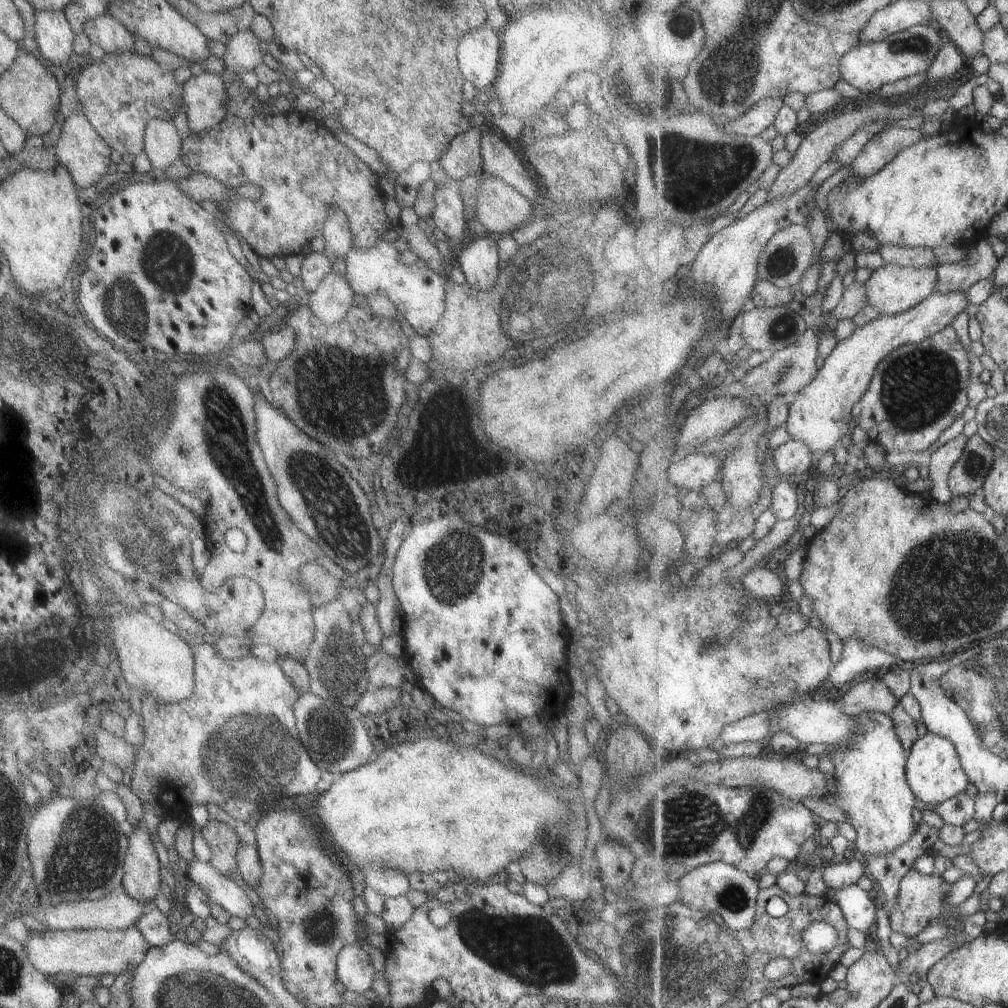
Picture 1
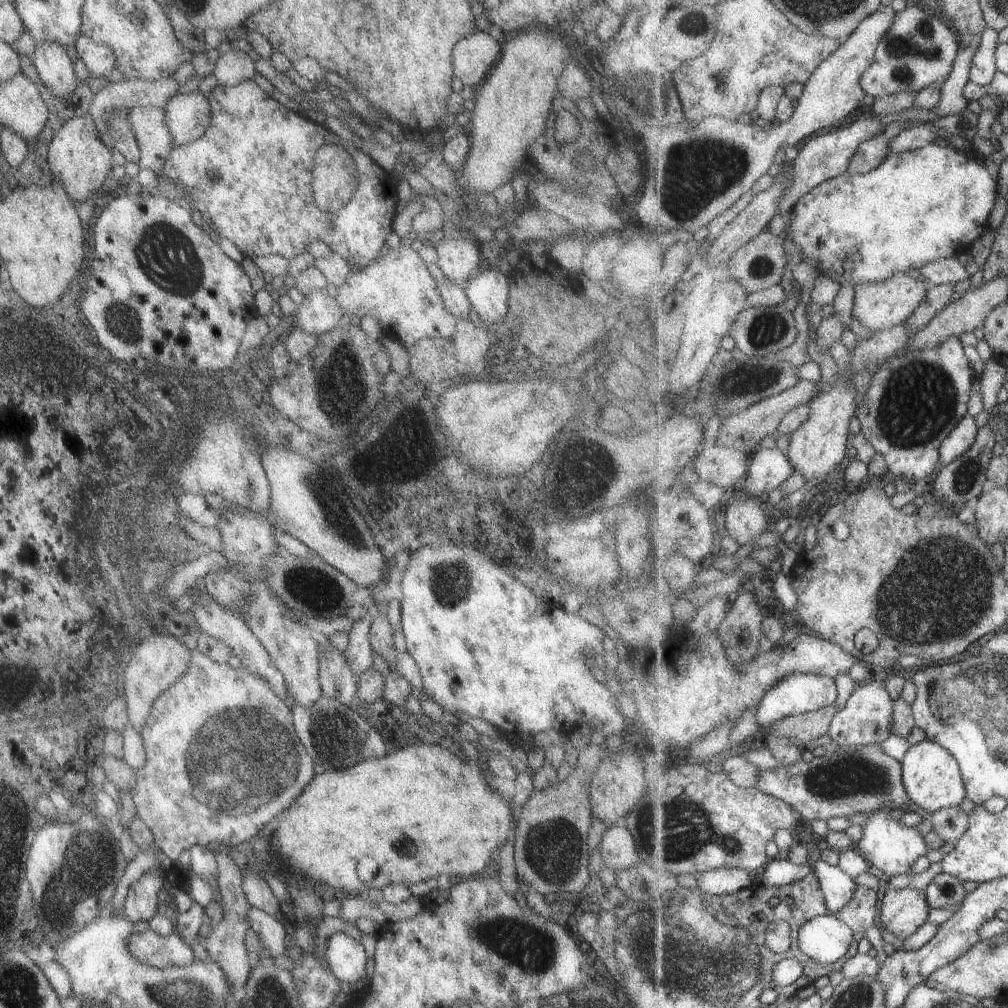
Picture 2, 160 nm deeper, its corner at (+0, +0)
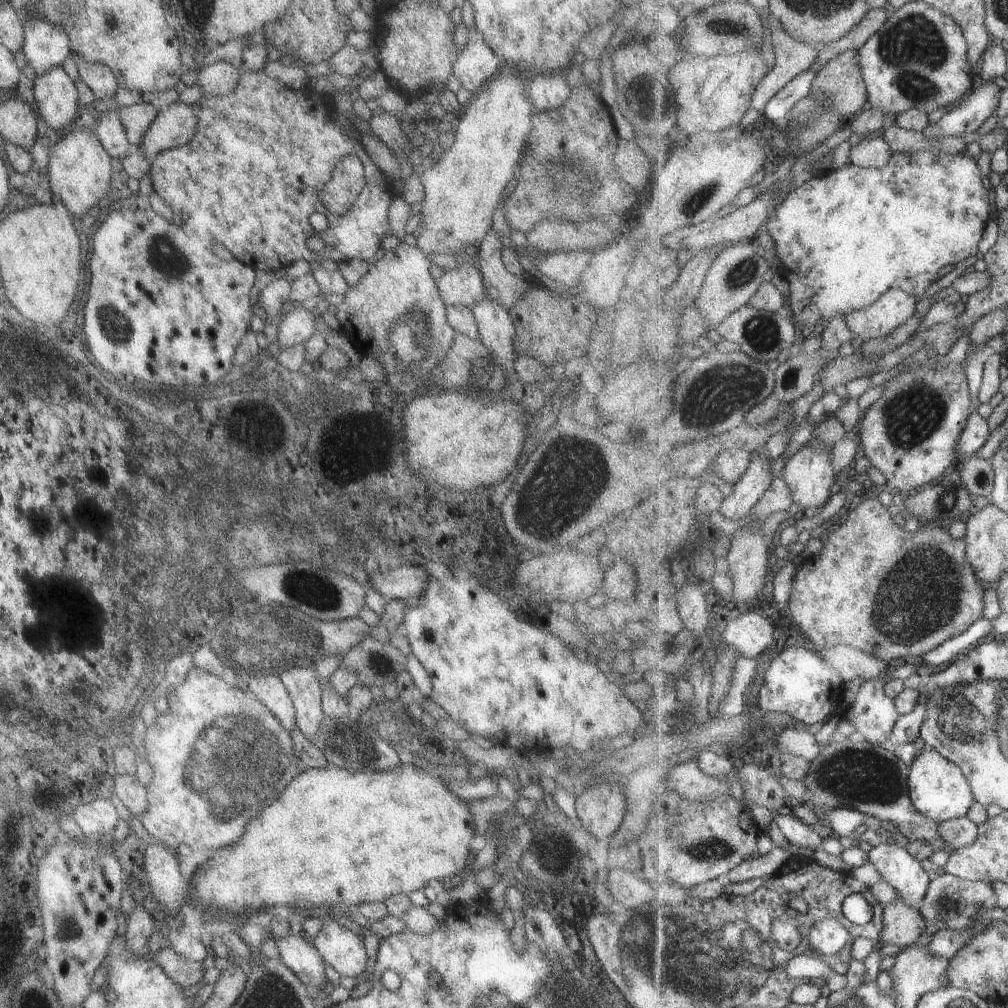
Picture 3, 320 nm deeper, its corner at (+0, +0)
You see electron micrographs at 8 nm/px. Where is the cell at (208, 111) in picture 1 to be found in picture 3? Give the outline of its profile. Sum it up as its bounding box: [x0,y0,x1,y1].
[138,100,195,162]

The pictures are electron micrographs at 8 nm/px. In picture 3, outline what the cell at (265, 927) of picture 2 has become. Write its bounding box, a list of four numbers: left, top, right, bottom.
[270,934,326,990]

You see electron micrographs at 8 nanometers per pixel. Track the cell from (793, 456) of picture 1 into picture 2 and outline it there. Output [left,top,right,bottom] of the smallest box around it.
[746,448,796,497]

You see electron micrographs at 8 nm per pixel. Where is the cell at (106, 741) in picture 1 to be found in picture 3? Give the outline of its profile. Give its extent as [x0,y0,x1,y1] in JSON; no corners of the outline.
[113,774,146,817]

